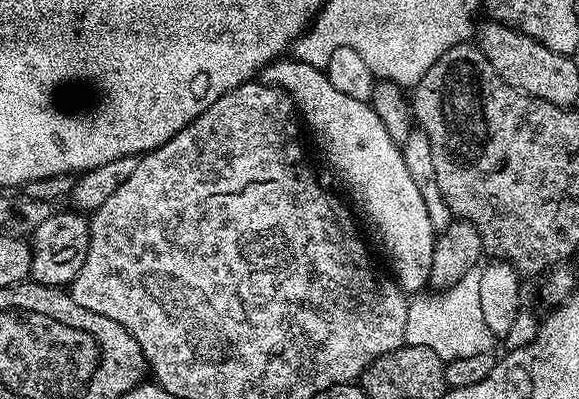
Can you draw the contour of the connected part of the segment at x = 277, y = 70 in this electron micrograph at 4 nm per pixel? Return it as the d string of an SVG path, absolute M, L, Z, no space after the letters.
M294 58L275 60L263 69L261 76L266 83L283 89L291 97L302 123L311 127L328 166L335 171L336 178L347 187L348 194L359 203L364 218L371 223L371 228L375 231L388 262L391 263L390 271L399 287L407 294L422 293L422 288L426 289L431 279L433 246L437 231L430 224L429 212L425 210L425 202L421 202L421 192L417 190L413 178L409 175L409 166L405 166L402 147L395 144L393 138L389 138L385 126L381 126L381 118L377 118L370 103L349 98L349 94L341 94L341 90L335 89L333 82L329 82L324 69L314 68Z

